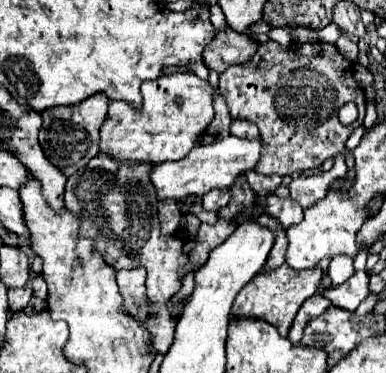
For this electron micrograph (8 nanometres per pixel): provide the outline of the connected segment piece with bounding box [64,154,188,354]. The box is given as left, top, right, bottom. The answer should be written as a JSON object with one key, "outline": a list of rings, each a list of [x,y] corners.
{"outline":[[[98,154],[88,162],[84,170],[78,170],[72,174],[66,182],[66,208],[80,218],[80,236],[90,238],[96,246],[96,252],[102,254],[104,262],[112,266],[114,270],[120,268],[140,268],[144,266],[148,270],[148,300],[150,300],[150,320],[148,320],[148,330],[152,334],[152,344],[154,350],[160,354],[166,354],[172,338],[174,338],[174,320],[166,308],[166,302],[172,294],[176,294],[182,286],[180,280],[180,266],[188,260],[188,254],[182,250],[184,244],[188,242],[186,234],[172,234],[166,236],[160,230],[160,218],[158,218],[158,198],[156,198],[156,188],[152,186],[150,172],[154,164],[150,162],[116,162],[110,154]]]}

